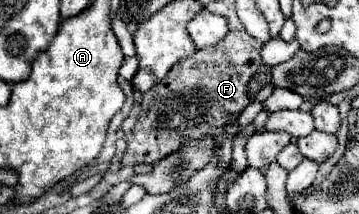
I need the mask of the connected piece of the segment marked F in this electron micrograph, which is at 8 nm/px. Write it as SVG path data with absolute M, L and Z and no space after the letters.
M242 29L230 31L220 45L198 49L192 57L176 63L162 81L144 93L140 101L142 115L128 141L126 155L120 159L120 167L130 167L140 161L158 163L182 145L202 139L208 133L216 133L230 117L240 115L250 105L248 83L260 67L260 49L262 41L250 37Z

